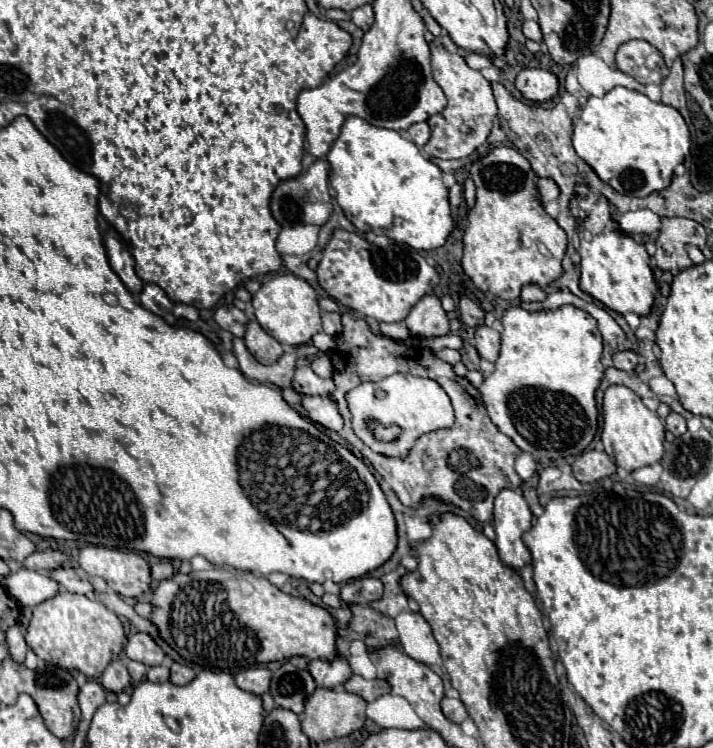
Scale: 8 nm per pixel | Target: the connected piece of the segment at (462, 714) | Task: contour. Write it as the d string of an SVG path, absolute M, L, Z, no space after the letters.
M443 698L441 700L441 712L447 716L447 720L457 722L457 724L467 718L467 710L465 710L463 702L455 700L455 698Z

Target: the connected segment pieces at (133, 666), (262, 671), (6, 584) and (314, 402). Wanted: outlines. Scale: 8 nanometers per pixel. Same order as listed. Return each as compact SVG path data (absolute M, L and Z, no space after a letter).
M129 660L127 662L127 670L129 670L129 676L131 676L131 682L133 686L137 686L143 678L145 678L145 672L147 672L147 666L145 664L139 664L139 662L133 662Z
M264 664L243 668L235 675L235 682L241 690L261 696L269 690L271 670Z
M19 568L17 572L9 572L7 576L3 576L1 586L13 600L29 608L41 604L47 598L53 598L59 592L59 586L49 576L27 568Z
M303 396L301 404L313 422L321 424L327 430L341 432L343 418L339 414L335 400L331 400L329 396Z

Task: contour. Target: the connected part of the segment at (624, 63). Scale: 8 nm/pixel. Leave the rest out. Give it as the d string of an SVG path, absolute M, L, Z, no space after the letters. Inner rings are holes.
M629 40L621 44L615 60L621 72L637 78L641 84L659 84L663 80L663 60L659 56L659 50L645 40ZM653 54L657 54L657 62L653 60Z

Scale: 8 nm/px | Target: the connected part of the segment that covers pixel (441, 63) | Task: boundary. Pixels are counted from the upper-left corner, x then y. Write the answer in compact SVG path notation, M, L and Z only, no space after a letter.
M449 34L437 36L431 44L431 68L435 82L443 88L447 96L447 106L441 114L429 118L431 140L425 144L425 154L433 158L465 158L475 152L489 136L493 118L497 116L497 106L491 90L491 82L483 78L479 70L467 66L459 48L449 38Z

